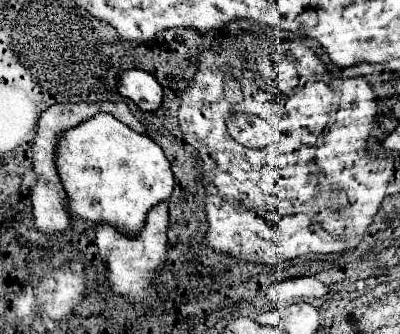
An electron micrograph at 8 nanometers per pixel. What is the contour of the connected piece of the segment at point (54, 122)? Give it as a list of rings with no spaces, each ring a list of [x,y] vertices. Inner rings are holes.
[[[78,102],[78,104],[54,104],[46,112],[42,112],[42,116],[38,120],[38,132],[36,132],[36,138],[34,138],[34,144],[32,144],[32,162],[34,162],[34,172],[38,176],[38,184],[32,188],[32,208],[34,208],[34,224],[36,224],[36,230],[42,232],[44,236],[58,236],[58,234],[66,232],[70,228],[70,224],[72,224],[70,222],[70,212],[68,212],[68,194],[66,194],[66,190],[62,186],[62,180],[58,176],[58,168],[56,168],[56,144],[58,144],[58,138],[66,130],[70,130],[70,128],[74,128],[74,126],[90,120],[98,112],[108,112],[116,120],[120,120],[126,126],[130,126],[132,130],[136,130],[138,134],[146,134],[146,128],[134,118],[134,114],[130,112],[130,108],[124,102],[118,102],[118,104],[114,104],[114,102],[102,102],[102,104],[82,104],[82,102]]]

